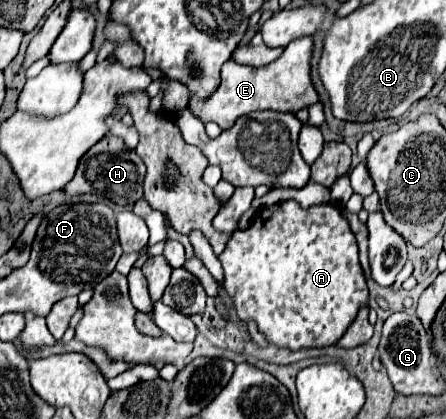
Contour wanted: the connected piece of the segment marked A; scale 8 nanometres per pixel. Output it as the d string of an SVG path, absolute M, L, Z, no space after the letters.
M289 199L259 207L247 229L233 231L219 261L225 273L223 287L229 293L239 319L243 323L253 321L265 339L277 347L299 351L335 345L355 321L359 309L367 307L369 301L369 287L359 263L355 233L343 211L333 203L303 209L297 201Z

